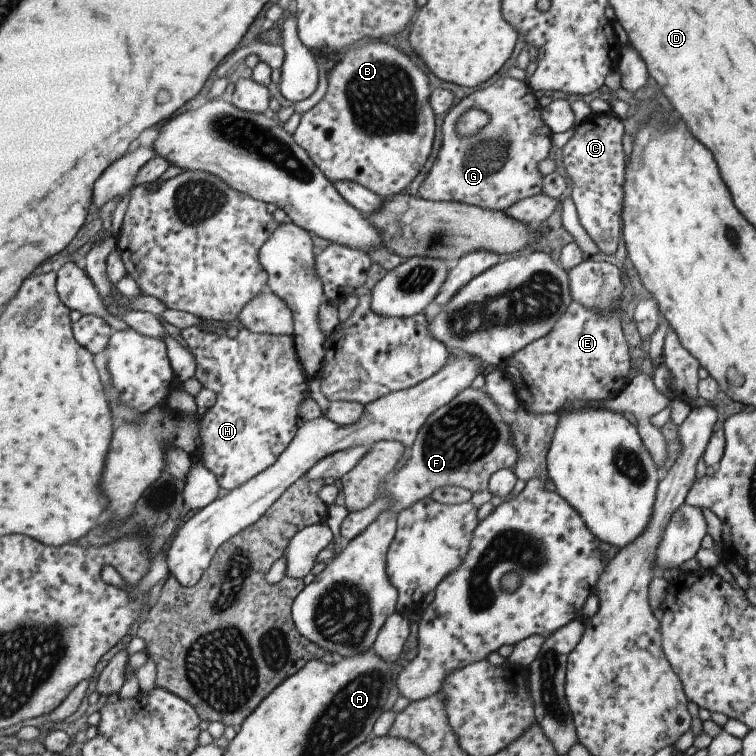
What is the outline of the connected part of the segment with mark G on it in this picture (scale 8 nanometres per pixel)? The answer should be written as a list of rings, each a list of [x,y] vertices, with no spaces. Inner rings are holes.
[[[510,77],[497,78],[493,84],[464,96],[444,114],[441,122],[441,145],[427,175],[417,188],[419,196],[428,201],[451,201],[464,205],[478,206],[482,209],[502,211],[516,200],[536,195],[540,192],[543,176],[537,172],[537,163],[546,158],[551,148],[552,133],[541,120],[540,107],[527,84]],[[468,108],[482,110],[490,116],[490,122],[471,137],[459,138],[454,131],[454,124]]]

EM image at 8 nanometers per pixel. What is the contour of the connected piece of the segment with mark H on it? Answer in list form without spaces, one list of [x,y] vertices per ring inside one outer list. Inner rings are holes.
[[[186,327],[180,330],[179,336],[193,355],[196,364],[193,377],[202,387],[213,390],[216,398],[199,416],[200,448],[194,459],[213,473],[219,488],[233,490],[271,466],[290,443],[299,424],[297,406],[307,396],[309,381],[304,376],[291,336],[254,333],[245,327],[226,335]]]

